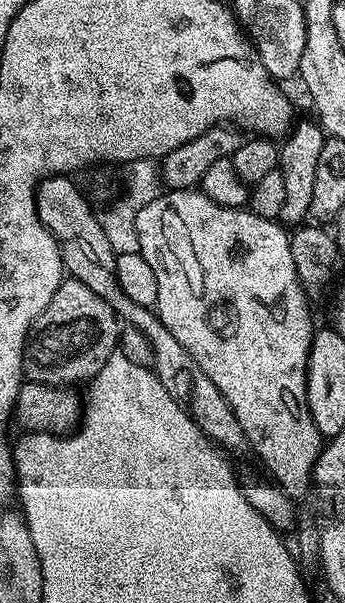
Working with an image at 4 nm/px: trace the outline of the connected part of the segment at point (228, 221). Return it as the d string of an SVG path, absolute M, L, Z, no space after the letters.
M199 189L165 190L157 195L154 201L144 204L144 208L136 218L136 228L140 255L146 259L151 269L154 269L155 280L158 281L158 295L154 306L156 314L159 315L162 325L166 325L166 329L174 333L174 341L178 341L178 345L182 345L182 349L186 349L186 353L190 353L190 357L194 357L194 361L202 365L202 373L206 373L206 377L214 381L222 397L226 397L230 409L234 409L234 417L238 417L238 425L242 425L242 433L248 438L248 447L256 450L256 455L264 462L265 469L273 475L271 478L282 487L298 488L302 485L303 479L313 479L312 470L322 450L322 436L310 417L306 401L308 354L312 348L314 326L312 327L312 315L308 312L309 296L298 281L298 273L294 269L294 257L290 257L289 232L276 219L258 217L251 209L218 205L210 201L210 197L206 197Z

